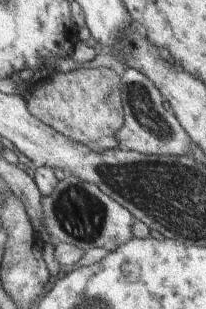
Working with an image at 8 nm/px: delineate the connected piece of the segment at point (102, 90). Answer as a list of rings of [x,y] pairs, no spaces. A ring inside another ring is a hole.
[[[97,67],[77,68],[77,70],[66,73],[55,71],[51,82],[35,88],[31,93],[28,92],[25,99],[31,114],[42,119],[47,126],[54,127],[59,134],[66,135],[73,142],[79,142],[87,150],[101,153],[119,147],[115,134],[123,126],[126,118],[123,117],[123,104],[121,103],[121,77],[113,69]]]

